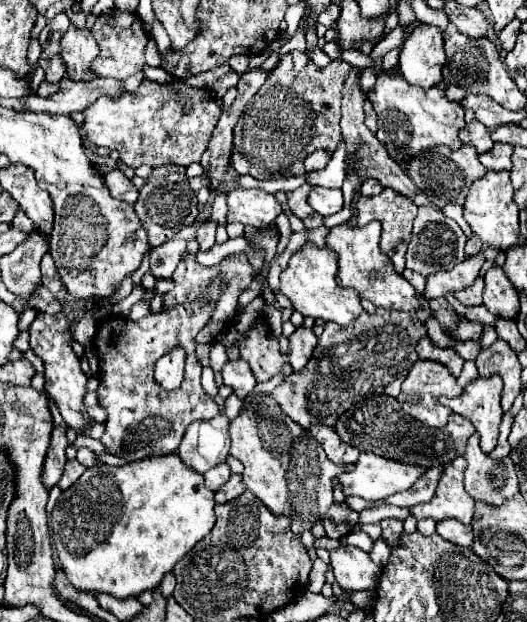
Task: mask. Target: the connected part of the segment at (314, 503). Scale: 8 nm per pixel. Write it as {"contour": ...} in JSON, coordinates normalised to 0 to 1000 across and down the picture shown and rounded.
{"contour":[[[509,638],[486,641],[486,651],[459,661],[436,677],[436,732],[463,744],[467,783],[524,828],[539,828],[554,838],[554,854],[573,860],[615,834],[615,825],[634,809],[630,802],[630,767],[660,760],[672,744],[634,748],[611,715],[588,699],[584,690],[569,690],[550,670],[531,664],[528,651]]]}

